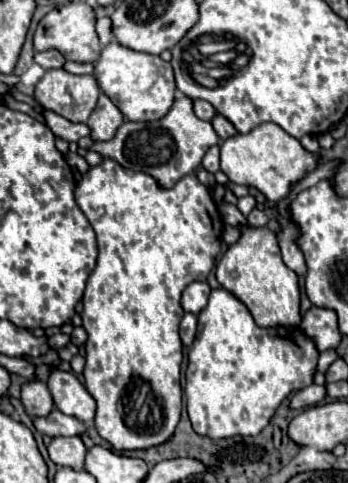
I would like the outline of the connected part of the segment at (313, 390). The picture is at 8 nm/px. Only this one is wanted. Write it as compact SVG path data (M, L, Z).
M311 384L303 390L299 390L293 398L291 398L291 408L305 408L305 406L315 406L319 402L323 402L327 398L327 390L325 384Z

